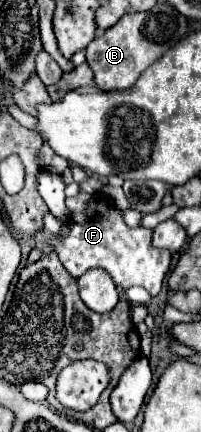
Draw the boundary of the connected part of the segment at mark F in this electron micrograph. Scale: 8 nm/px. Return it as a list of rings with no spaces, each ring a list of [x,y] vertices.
[[[94,193],[84,211],[70,215],[68,229],[66,237],[56,237],[52,241],[52,249],[58,253],[62,265],[72,277],[78,279],[88,269],[102,267],[122,289],[140,285],[152,297],[160,293],[164,275],[170,269],[170,251],[152,247],[152,229],[130,229],[122,219],[122,211],[116,209],[106,197],[98,197]]]

